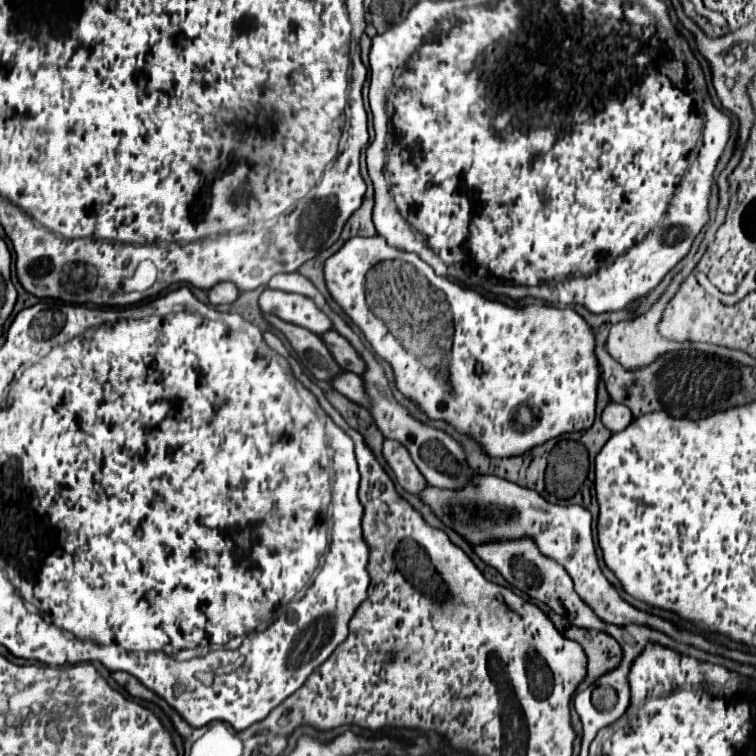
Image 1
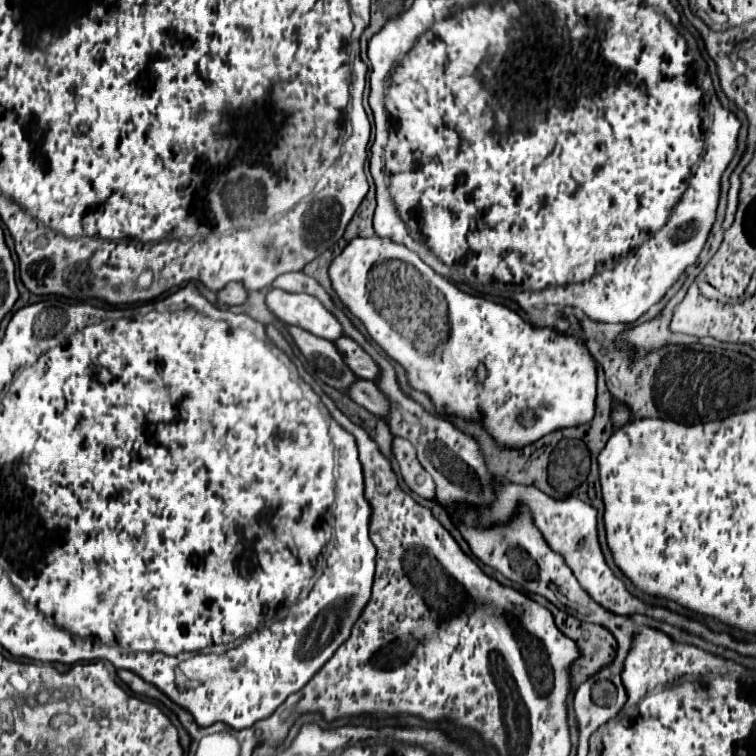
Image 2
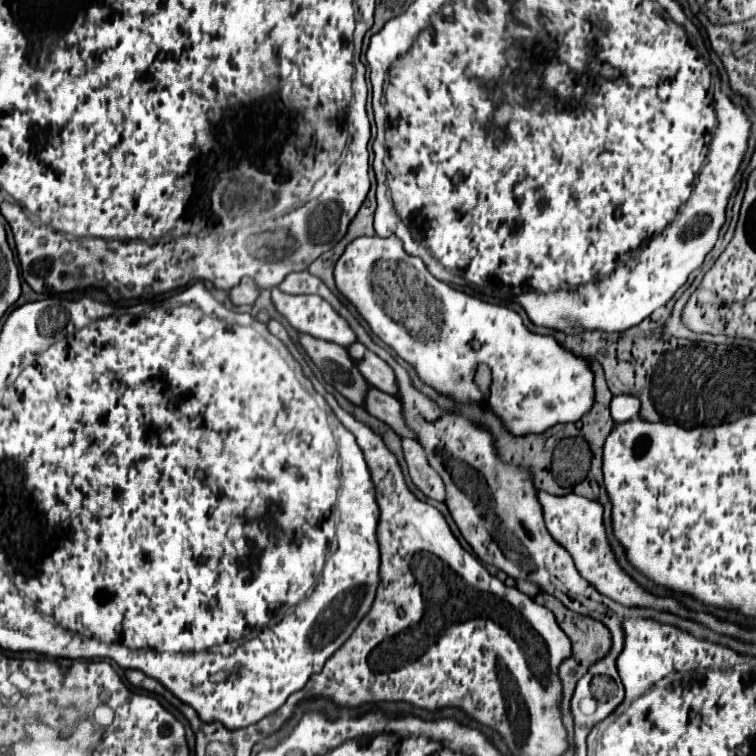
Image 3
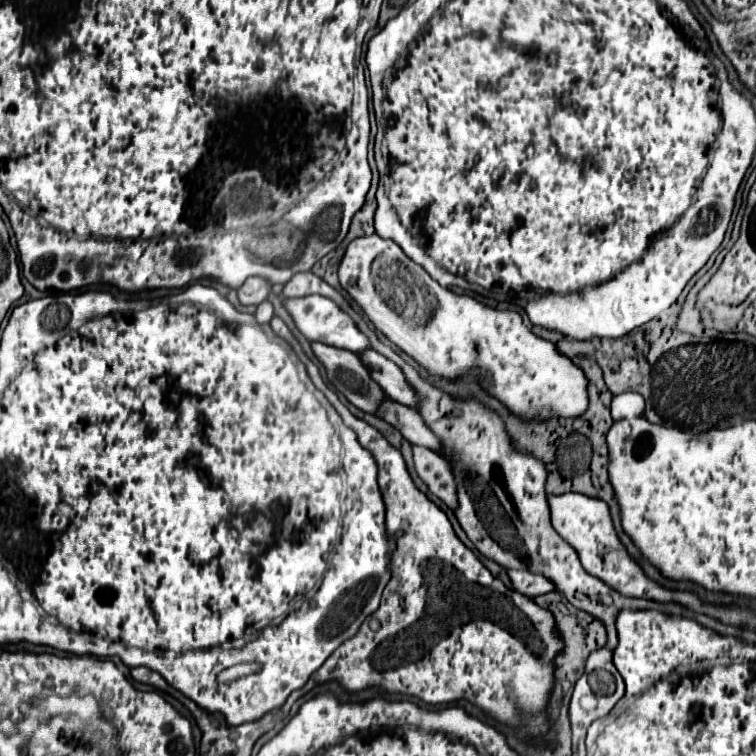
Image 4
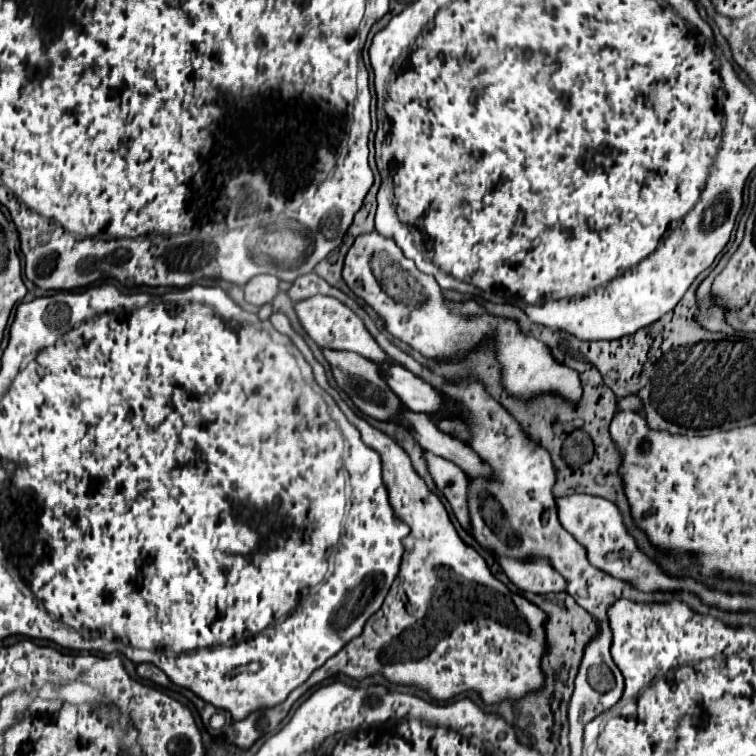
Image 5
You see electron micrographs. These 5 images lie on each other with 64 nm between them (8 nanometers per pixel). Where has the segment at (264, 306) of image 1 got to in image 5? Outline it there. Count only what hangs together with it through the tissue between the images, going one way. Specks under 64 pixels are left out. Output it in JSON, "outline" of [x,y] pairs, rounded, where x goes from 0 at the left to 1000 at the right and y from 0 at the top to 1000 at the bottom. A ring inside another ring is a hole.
{"outline":[[[418,389],[413,394],[405,394],[405,397],[397,397],[389,402],[389,413],[399,429],[399,434],[405,437],[405,442],[423,458],[423,460],[439,460],[439,463],[463,463],[463,466],[471,466],[492,479],[500,479],[505,481],[508,476],[519,479],[505,463],[503,458],[492,450],[492,444],[487,442],[487,437],[481,434],[479,423],[463,410],[458,407],[455,402],[450,402],[450,397],[444,394],[437,394],[437,392],[426,392],[426,389]]]}

